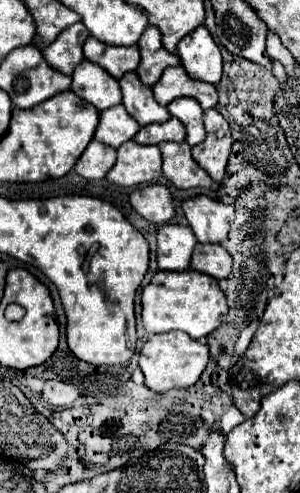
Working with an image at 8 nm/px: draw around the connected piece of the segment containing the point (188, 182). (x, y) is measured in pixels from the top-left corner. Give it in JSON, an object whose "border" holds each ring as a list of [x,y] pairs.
{"border":[[[161,143],[163,153],[163,173],[177,189],[219,189],[219,183],[211,181],[211,177],[195,163],[191,155],[191,147],[183,143]]]}

